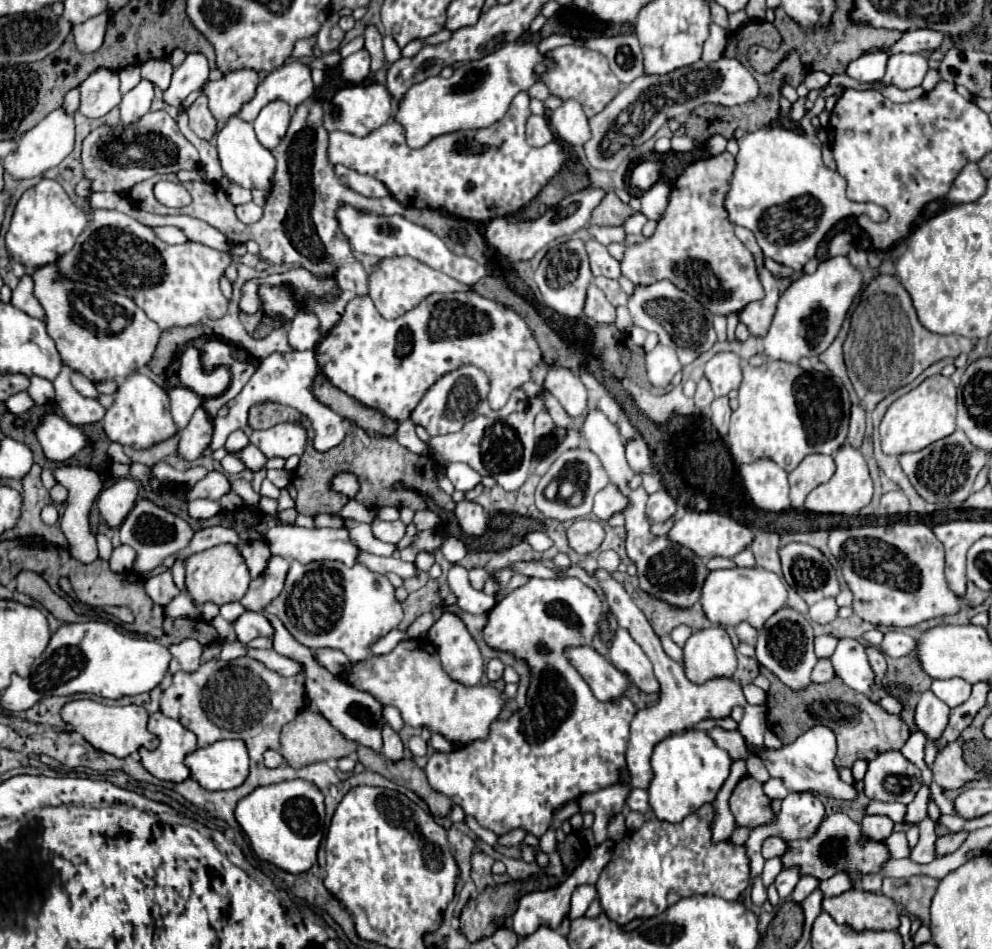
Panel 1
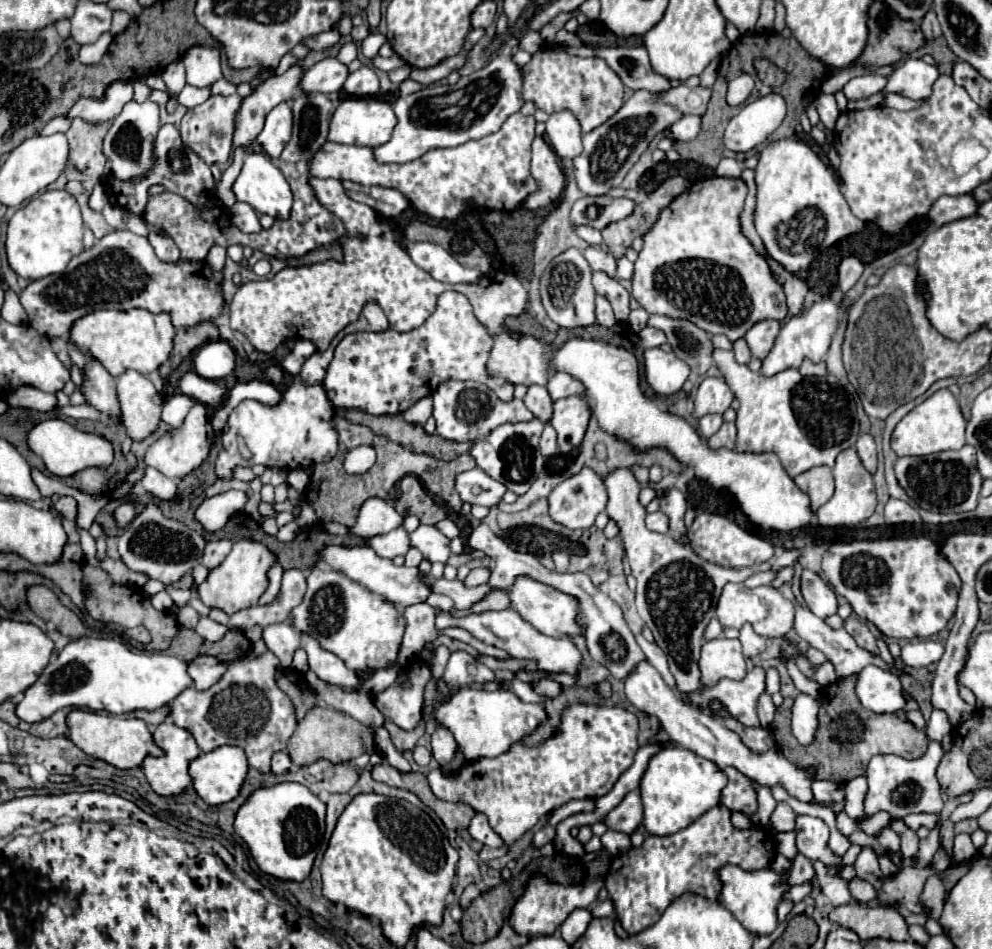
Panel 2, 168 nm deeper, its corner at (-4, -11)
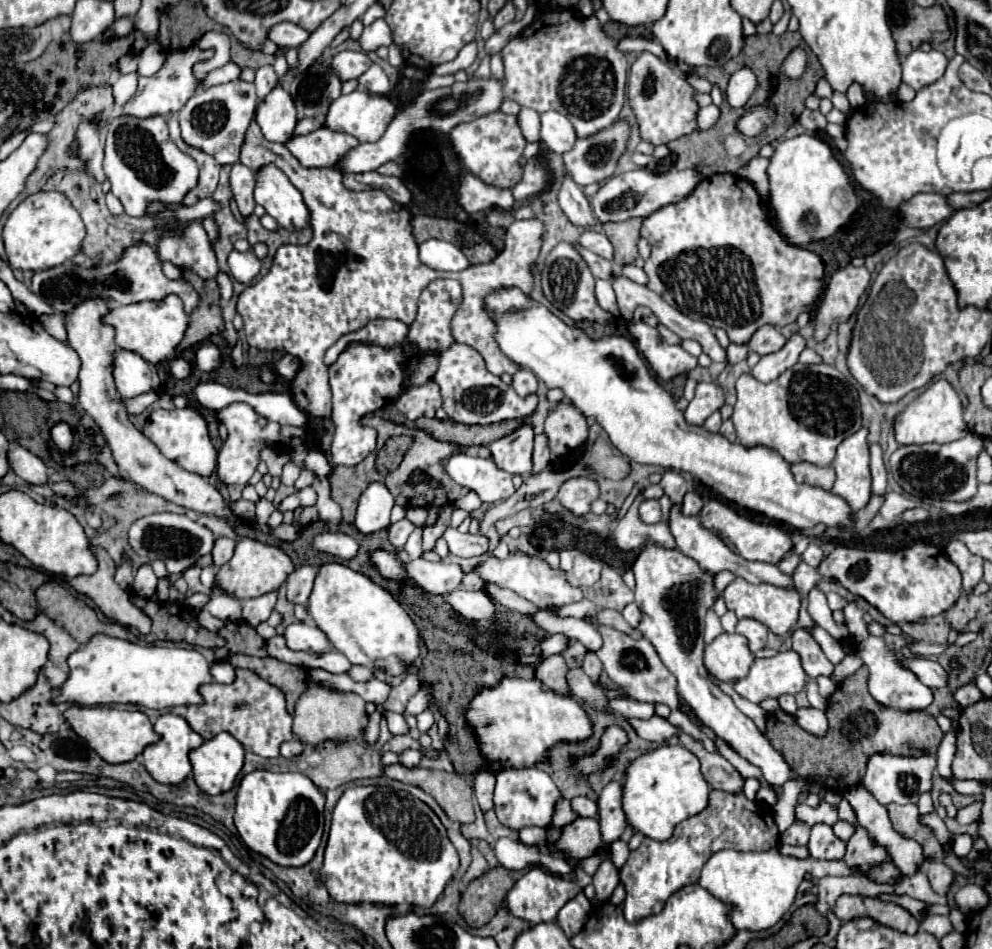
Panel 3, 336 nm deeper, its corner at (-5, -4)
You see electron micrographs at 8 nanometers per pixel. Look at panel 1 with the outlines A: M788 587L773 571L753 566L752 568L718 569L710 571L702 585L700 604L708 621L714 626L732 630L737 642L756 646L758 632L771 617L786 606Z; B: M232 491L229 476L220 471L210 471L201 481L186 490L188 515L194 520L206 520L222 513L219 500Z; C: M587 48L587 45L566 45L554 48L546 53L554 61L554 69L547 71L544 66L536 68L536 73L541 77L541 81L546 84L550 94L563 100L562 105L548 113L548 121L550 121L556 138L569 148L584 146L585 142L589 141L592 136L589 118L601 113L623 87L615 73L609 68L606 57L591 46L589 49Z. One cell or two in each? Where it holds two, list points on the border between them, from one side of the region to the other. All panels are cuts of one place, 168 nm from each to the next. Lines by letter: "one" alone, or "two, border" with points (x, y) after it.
A: two, border (732, 630), (740, 622), (745, 621), (758, 631)
B: two, border (218, 502), (210, 498), (197, 498), (188, 503)
C: two, border (563, 100), (566, 98), (575, 99), (581, 105), (588, 118)

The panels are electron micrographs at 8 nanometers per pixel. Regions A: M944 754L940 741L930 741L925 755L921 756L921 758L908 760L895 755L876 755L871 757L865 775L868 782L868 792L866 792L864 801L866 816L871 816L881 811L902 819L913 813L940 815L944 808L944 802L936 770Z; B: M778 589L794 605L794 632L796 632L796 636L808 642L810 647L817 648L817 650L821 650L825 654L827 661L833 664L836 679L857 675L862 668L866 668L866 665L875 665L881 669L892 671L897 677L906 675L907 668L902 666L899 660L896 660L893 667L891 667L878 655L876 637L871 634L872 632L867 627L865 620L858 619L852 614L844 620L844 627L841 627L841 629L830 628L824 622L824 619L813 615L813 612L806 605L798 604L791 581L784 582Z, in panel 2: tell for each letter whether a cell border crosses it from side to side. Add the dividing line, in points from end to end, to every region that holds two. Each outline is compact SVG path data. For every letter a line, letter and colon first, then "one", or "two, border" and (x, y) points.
A: one
B: two, border (844, 627), (860, 647), (877, 653)

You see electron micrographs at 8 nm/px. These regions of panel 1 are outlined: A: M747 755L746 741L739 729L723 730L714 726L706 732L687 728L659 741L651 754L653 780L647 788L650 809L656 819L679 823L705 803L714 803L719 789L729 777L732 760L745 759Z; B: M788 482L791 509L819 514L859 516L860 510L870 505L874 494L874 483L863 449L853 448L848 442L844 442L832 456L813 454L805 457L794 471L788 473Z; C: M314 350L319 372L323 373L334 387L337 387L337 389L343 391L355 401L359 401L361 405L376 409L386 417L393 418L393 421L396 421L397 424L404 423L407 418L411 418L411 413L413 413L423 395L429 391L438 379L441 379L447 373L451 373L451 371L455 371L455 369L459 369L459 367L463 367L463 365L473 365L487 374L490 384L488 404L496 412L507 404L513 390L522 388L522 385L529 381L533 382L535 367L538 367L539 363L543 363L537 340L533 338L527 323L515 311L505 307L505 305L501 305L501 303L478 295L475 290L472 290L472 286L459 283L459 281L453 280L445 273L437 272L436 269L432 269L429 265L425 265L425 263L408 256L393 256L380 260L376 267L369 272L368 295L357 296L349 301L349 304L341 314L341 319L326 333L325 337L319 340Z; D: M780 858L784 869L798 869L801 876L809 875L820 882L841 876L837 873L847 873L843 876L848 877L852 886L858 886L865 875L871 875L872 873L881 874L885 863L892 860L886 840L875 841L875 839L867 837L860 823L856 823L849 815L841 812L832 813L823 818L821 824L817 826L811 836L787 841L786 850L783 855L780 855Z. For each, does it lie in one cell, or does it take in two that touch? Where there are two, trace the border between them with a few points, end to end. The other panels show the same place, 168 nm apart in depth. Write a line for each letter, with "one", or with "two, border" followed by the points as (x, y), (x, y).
A: two, border (708, 732), (709, 736), (732, 759)
B: two, border (832, 456), (835, 465), (833, 474), (819, 484), (804, 499), (803, 508)
C: two, border (471, 290), (433, 292), (403, 314), (391, 319), (385, 318), (376, 310), (368, 295)
D: one

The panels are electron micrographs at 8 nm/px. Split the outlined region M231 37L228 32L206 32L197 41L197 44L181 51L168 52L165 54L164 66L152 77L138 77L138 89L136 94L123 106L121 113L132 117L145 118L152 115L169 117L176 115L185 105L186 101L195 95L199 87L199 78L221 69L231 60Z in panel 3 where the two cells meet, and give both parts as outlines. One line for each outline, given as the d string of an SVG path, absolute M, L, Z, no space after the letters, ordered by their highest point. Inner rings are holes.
M206 32L204 36L197 41L198 49L201 51L211 50L213 52L212 57L198 61L192 67L194 76L201 78L214 71L221 69L223 65L230 62L231 60L231 37L228 32Z
M197 44L181 51L168 52L165 54L164 66L152 77L138 77L138 89L136 94L123 106L121 113L132 117L145 118L152 115L169 117L176 115L185 105L186 101L195 95L199 87L199 78L194 76L192 67L198 61L212 57L211 50L201 51Z

